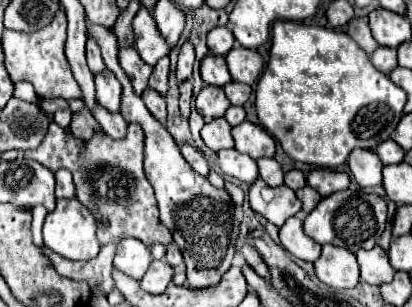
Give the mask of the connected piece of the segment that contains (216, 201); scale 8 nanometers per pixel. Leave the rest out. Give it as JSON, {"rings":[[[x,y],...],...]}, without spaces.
{"rings":[[[87,22],[89,34],[99,42],[105,66],[117,76],[123,86],[121,98],[121,114],[129,122],[137,122],[145,132],[145,174],[151,186],[155,188],[155,196],[161,210],[161,222],[173,234],[173,242],[181,248],[183,260],[187,264],[187,286],[191,288],[207,288],[215,286],[235,256],[235,242],[239,236],[239,222],[233,218],[233,200],[225,188],[215,188],[205,176],[195,174],[187,160],[181,156],[179,146],[173,136],[165,130],[165,126],[147,110],[141,96],[133,92],[131,80],[123,72],[117,60],[117,38],[111,30]]]}

